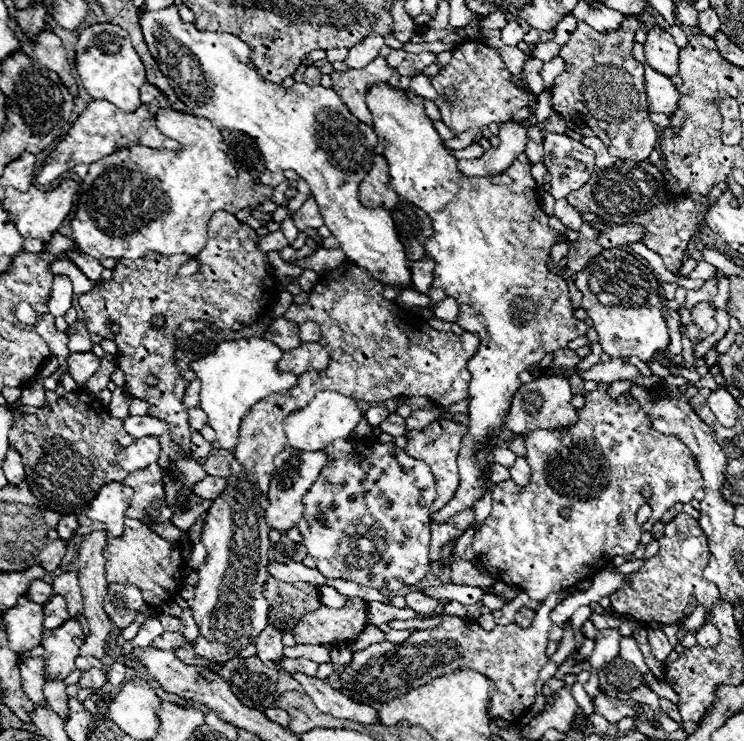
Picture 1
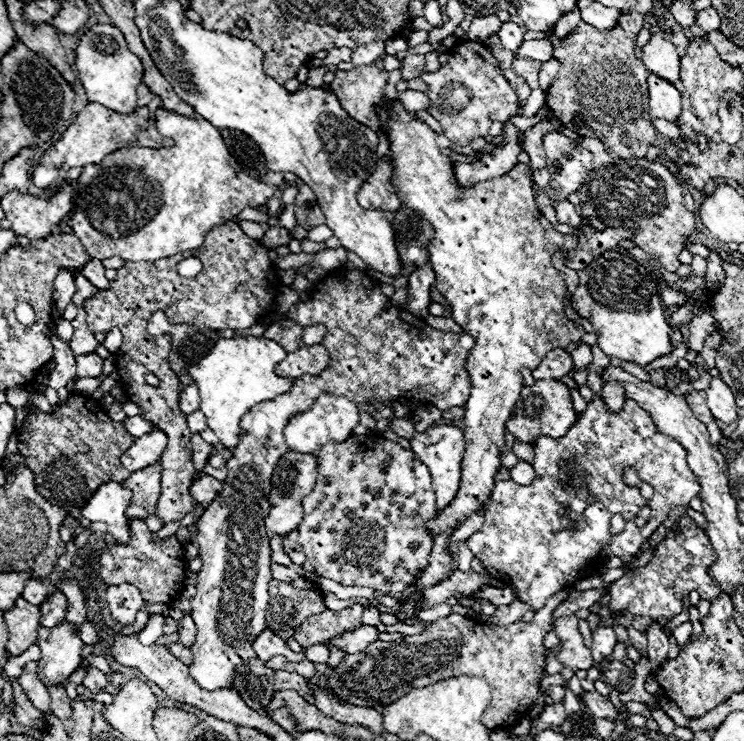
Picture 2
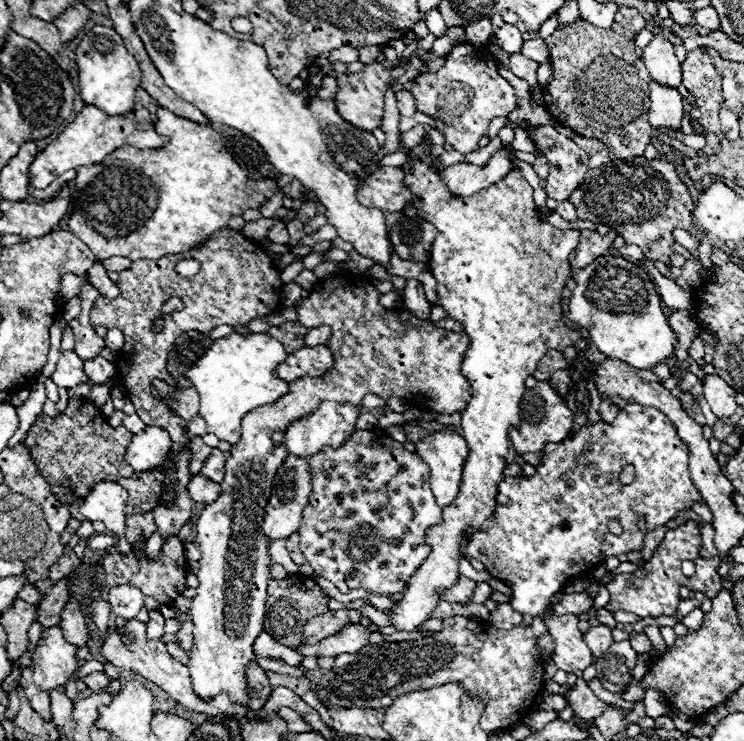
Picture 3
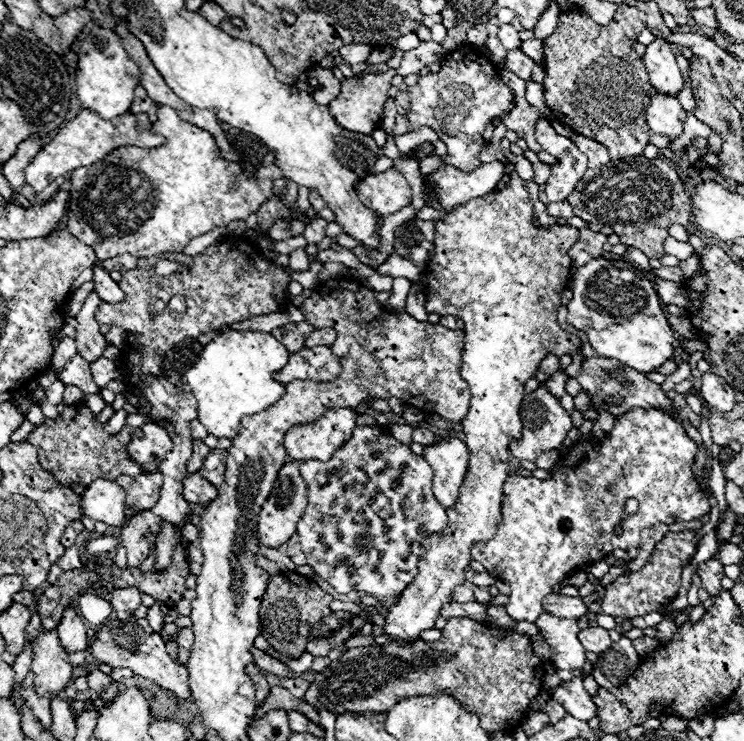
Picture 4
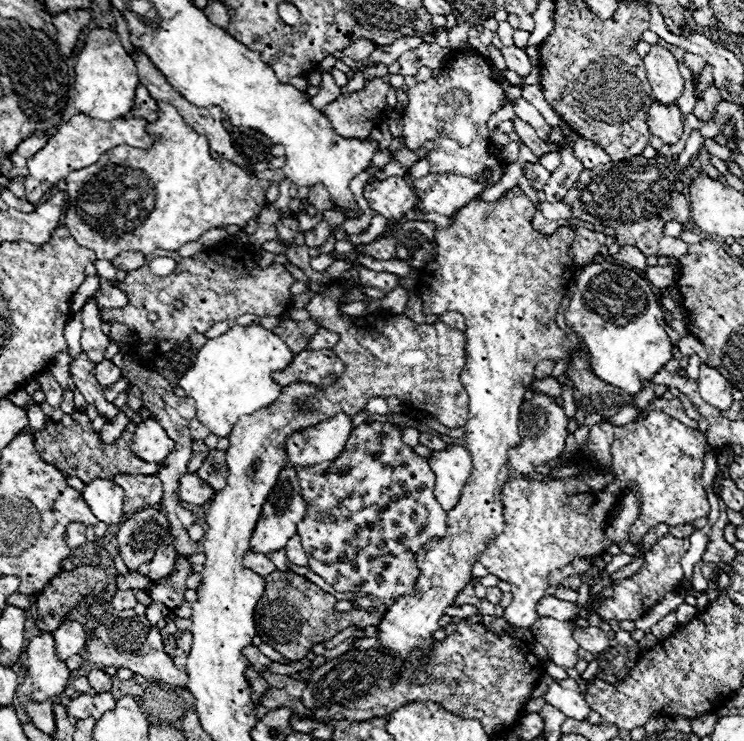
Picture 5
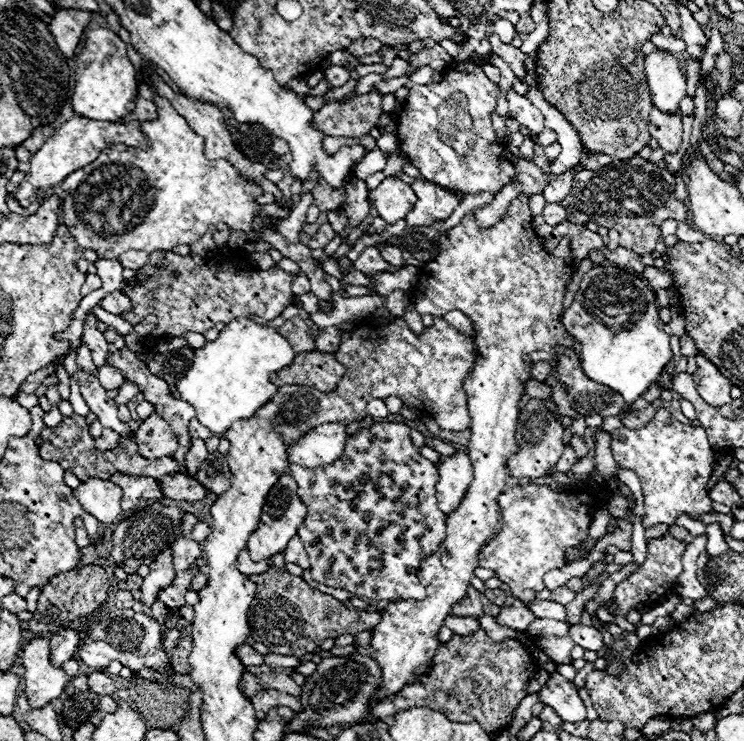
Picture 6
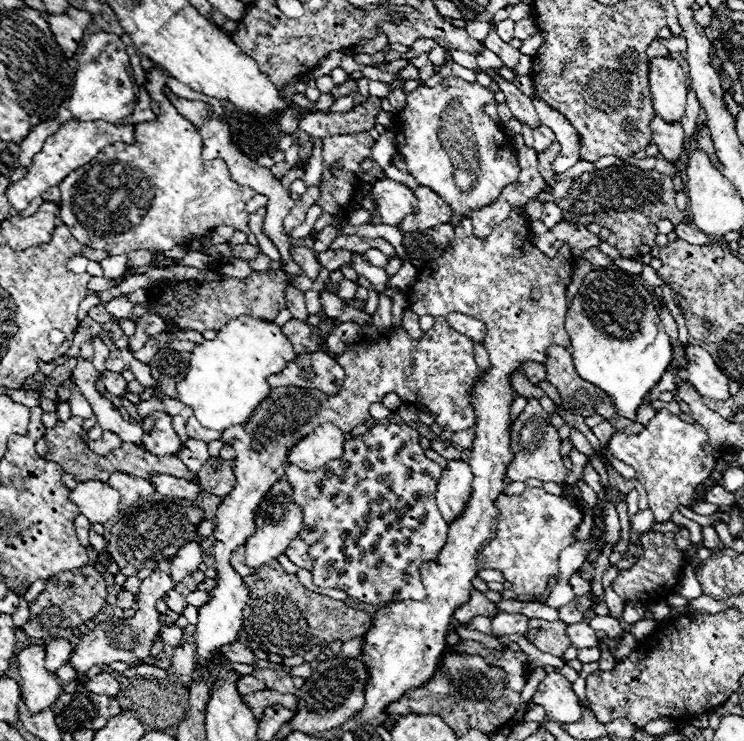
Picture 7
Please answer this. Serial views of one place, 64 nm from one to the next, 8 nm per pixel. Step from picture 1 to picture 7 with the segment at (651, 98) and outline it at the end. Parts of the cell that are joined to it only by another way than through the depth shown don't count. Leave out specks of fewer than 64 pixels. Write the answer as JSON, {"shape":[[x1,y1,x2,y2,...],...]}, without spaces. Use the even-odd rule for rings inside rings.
{"shape":[[654,112,652,118,652,140,660,154,668,162,676,162,684,150,684,130,680,122,666,122]]}

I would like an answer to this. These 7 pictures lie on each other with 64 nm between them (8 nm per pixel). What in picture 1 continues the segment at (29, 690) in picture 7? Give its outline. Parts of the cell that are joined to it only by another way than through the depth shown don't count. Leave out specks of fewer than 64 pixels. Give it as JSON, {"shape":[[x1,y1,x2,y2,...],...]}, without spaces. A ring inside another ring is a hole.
{"shape":[[68,620,60,630,44,630,42,646,46,648,46,680,64,680,76,666,74,660,84,644,84,630,78,620]]}

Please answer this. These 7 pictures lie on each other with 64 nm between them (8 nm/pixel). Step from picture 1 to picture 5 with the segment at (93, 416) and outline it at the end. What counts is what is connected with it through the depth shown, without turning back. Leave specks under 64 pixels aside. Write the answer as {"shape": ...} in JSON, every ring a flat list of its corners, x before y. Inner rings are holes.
{"shape":[[74,410,72,414,64,416,60,422,46,422,46,428,34,432,34,444,44,462,50,462,58,470,62,470,64,476,76,476,84,484,96,480,96,478,108,478,114,480,116,474,156,474,160,466,148,466,146,462,140,462,134,454,130,454,132,434,136,424,128,424,120,438,110,446,100,440,100,434,94,432,92,420,86,416,86,412]]}

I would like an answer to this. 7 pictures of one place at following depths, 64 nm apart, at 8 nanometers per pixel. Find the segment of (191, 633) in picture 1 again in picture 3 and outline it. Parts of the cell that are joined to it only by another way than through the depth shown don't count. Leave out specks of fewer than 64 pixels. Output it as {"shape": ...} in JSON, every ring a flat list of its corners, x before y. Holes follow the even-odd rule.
{"shape":[[186,620,186,622,180,624,180,630,176,632,178,644,182,646,186,652,190,652,190,648,192,648,192,628,194,628,194,624,192,624,190,620]]}

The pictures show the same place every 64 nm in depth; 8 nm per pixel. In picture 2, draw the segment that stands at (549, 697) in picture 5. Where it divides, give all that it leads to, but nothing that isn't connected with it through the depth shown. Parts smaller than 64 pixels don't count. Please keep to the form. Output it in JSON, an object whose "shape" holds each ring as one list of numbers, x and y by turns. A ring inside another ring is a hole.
{"shape":[[584,692,582,704,584,704,584,708,586,708,586,712,590,716,610,718,610,720,618,720,620,718,620,710,608,698,604,698,598,692]]}

